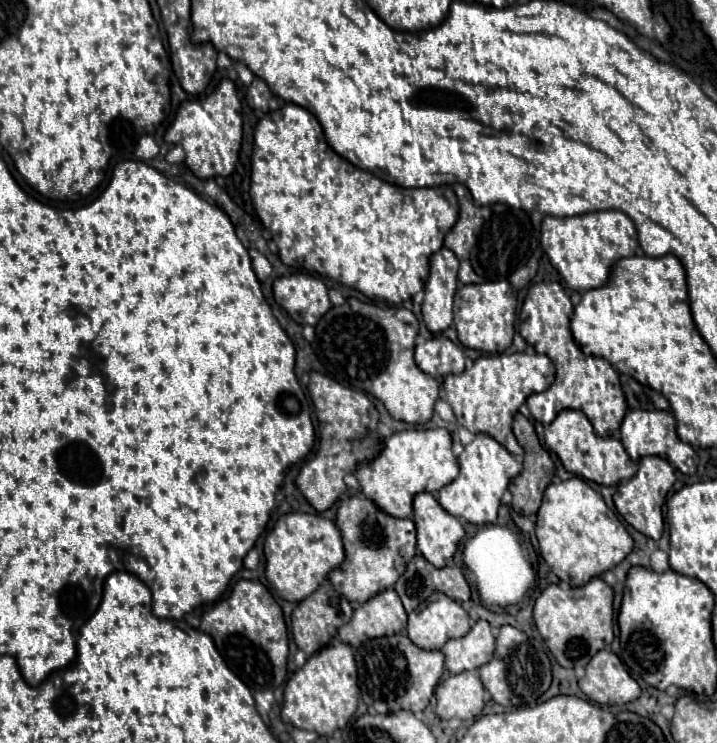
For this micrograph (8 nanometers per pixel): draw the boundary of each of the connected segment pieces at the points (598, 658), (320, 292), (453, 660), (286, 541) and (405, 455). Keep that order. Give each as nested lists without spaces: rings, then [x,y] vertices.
[[[610,648],[596,652],[578,686],[598,704],[626,704],[640,696],[640,686]]]
[[[310,274],[280,276],[272,284],[274,300],[298,324],[316,326],[316,322],[330,310],[326,284]]]
[[[478,620],[470,632],[462,638],[452,638],[442,646],[446,656],[446,670],[450,674],[460,674],[464,670],[476,670],[490,662],[494,656],[494,634],[486,620]]]
[[[290,512],[278,518],[276,526],[264,540],[266,578],[276,594],[288,602],[300,602],[310,596],[328,576],[330,570],[338,568],[346,558],[340,532],[332,520],[316,514]]]
[[[446,428],[394,432],[390,438],[384,438],[382,452],[370,464],[358,464],[354,476],[358,478],[364,496],[376,502],[384,512],[396,518],[410,518],[412,498],[418,492],[438,492],[442,484],[450,484],[450,480],[458,476],[450,432]]]

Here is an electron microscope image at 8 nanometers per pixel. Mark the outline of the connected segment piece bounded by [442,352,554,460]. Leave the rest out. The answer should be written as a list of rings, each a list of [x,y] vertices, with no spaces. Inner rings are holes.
[[[494,354],[480,356],[472,368],[462,374],[444,378],[444,400],[452,406],[456,422],[468,428],[472,434],[484,432],[498,440],[510,454],[518,460],[524,458],[524,450],[516,442],[512,434],[512,418],[518,408],[526,402],[526,398],[534,392],[544,392],[554,382],[554,364],[544,354]]]

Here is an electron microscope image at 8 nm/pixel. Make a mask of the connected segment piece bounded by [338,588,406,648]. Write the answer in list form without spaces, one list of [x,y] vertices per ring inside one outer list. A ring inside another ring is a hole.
[[[386,588],[362,602],[348,624],[338,630],[338,638],[354,648],[370,638],[392,636],[402,632],[406,626],[406,612],[394,588]]]

